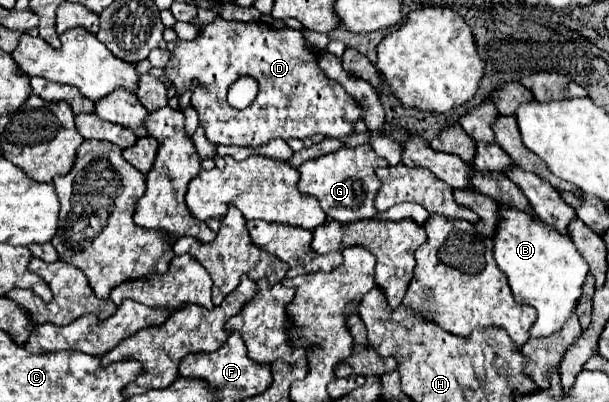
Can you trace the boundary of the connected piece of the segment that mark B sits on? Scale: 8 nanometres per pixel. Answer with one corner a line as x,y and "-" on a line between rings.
499,208
499,212
501,222
493,238
493,252
497,266
507,274
515,300
537,308
537,320
533,322
529,336
545,338
557,334
577,310
589,266
583,256
579,256
571,238
547,228
547,224
543,224
539,218
507,208

